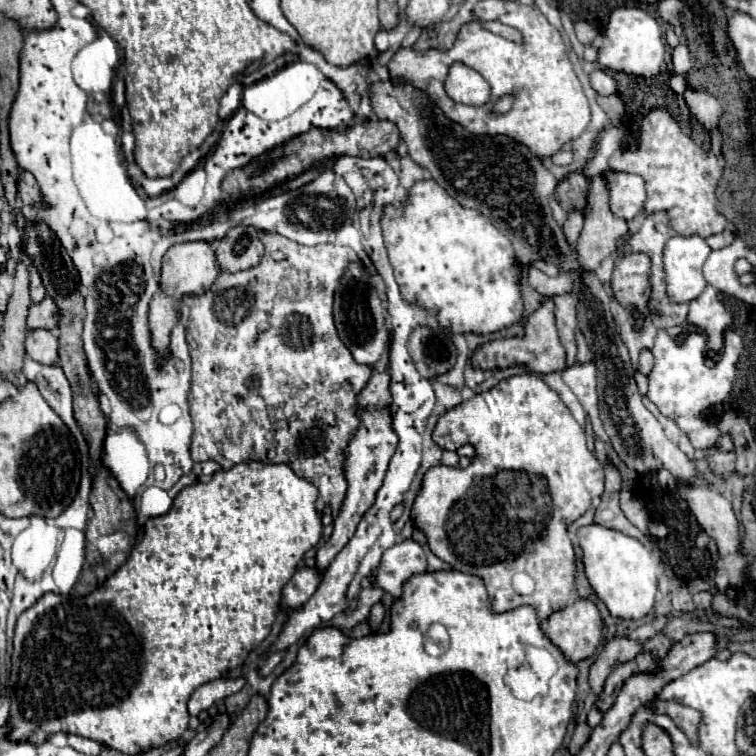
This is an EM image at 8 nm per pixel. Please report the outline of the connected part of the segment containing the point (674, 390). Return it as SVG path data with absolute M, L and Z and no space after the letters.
M660 329L652 347L654 367L648 375L646 393L646 397L654 401L666 417L672 417L678 423L696 449L708 449L722 435L714 423L702 419L702 413L730 395L736 378L736 361L743 350L742 338L732 329L724 331L724 347L716 353L708 349L706 341L708 337L704 333L690 333L682 343L678 343Z

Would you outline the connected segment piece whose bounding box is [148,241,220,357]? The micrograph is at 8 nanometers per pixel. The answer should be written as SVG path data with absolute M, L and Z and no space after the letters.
M206 241L196 243L180 243L172 245L162 261L162 275L160 275L160 291L152 297L150 309L148 309L148 327L150 327L150 339L152 347L158 351L160 357L170 355L170 331L180 319L178 305L186 295L202 295L206 293L212 283L216 281L220 273L220 267L214 259L214 249Z

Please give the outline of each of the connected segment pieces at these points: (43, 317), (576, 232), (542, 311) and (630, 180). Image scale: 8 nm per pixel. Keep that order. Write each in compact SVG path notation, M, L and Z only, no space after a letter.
M46 297L44 301L30 305L30 311L28 311L30 329L46 327L52 331L52 329L56 329L56 325L58 325L58 307L52 297Z
M576 211L570 213L568 219L566 219L566 223L564 223L564 235L566 235L566 239L572 241L572 243L576 243L578 237L580 237L582 225L584 225L584 217L582 217L582 213L576 213Z
M550 297L544 299L540 309L530 315L526 323L526 333L524 337L512 337L512 339L500 339L500 341L490 341L476 349L474 353L474 363L480 369L506 369L512 365L526 365L534 373L552 373L552 371L562 371L566 367L566 353L564 347L558 339L556 325L554 325L554 301Z
M604 173L610 183L610 207L614 215L622 219L632 219L640 211L644 211L646 191L640 175L632 173Z

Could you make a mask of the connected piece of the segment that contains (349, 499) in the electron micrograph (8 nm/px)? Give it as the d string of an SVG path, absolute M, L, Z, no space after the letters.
M388 369L384 373L374 371L372 379L364 387L364 391L358 395L358 405L362 409L366 409L366 413L360 417L360 427L358 427L356 435L352 437L350 447L346 449L346 479L348 479L346 503L342 505L342 511L340 511L338 519L334 521L332 537L328 539L328 543L324 543L316 551L316 571L318 573L324 573L328 569L328 565L338 555L338 551L350 541L350 535L354 535L354 531L356 531L362 515L370 507L370 503L374 503L374 495L376 495L378 487L382 485L382 479L388 468L388 459L394 453L394 447L398 443L398 437L394 435L394 431L390 431L390 415L386 415L386 403L390 403L390 391L386 391L386 383L390 383Z

